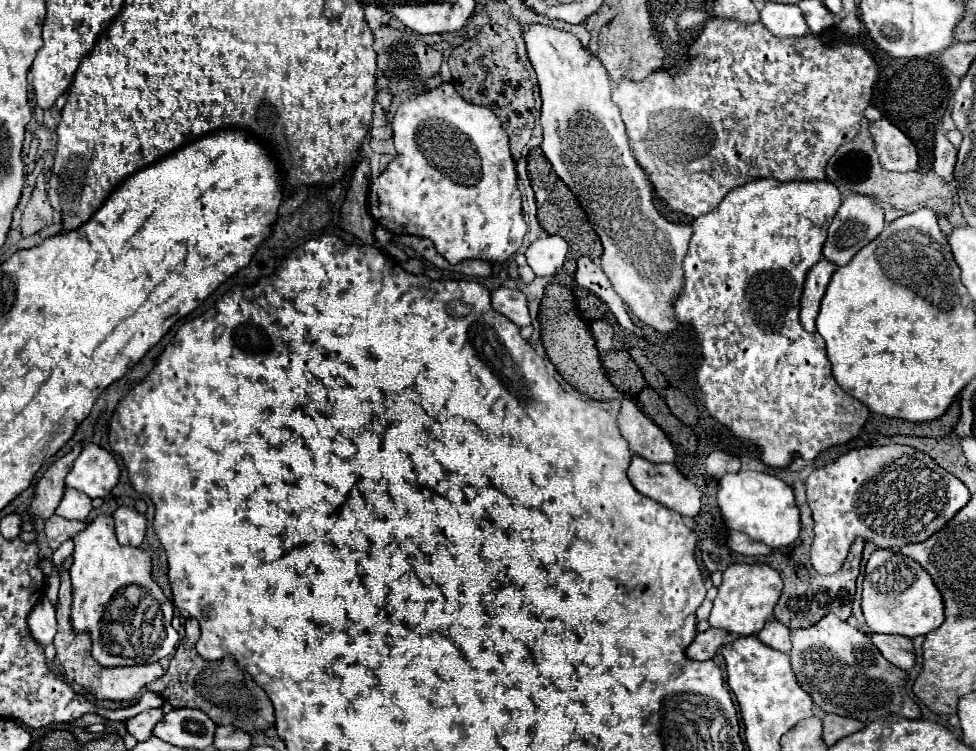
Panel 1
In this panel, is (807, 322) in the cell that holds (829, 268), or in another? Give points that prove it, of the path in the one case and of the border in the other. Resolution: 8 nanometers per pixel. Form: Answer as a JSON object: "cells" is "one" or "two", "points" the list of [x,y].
{"cells":"one","points":[[812,276]]}

